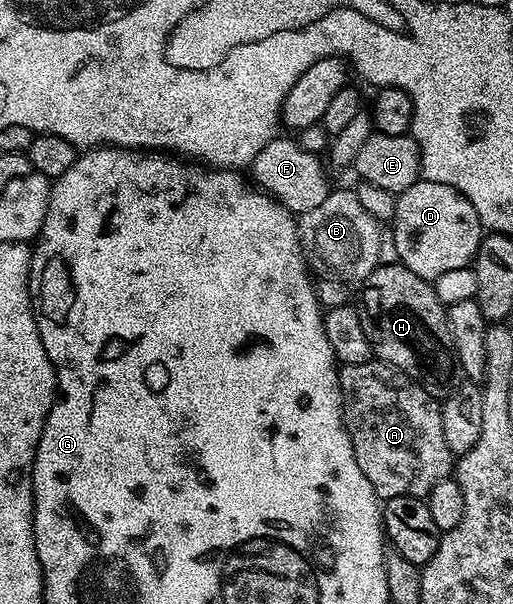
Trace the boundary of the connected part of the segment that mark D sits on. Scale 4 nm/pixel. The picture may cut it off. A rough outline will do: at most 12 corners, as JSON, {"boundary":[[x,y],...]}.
{"boundary":[[452,185],[396,196],[394,251],[421,279],[471,266],[484,228]]}

